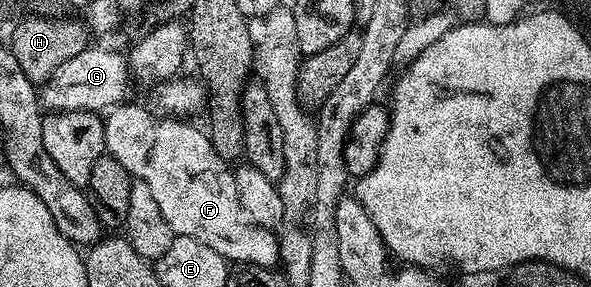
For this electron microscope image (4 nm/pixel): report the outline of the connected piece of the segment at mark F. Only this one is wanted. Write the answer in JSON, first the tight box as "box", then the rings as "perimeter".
{"box":[105,104,280,267],"perimeter":[[[119,104],[105,115],[106,154],[120,160],[120,164],[124,164],[124,168],[130,173],[131,179],[148,184],[164,220],[168,220],[171,232],[175,236],[192,236],[192,240],[208,244],[208,248],[220,252],[220,256],[234,264],[277,267],[280,262],[279,239],[275,231],[255,226],[244,217],[238,204],[234,170],[220,157],[216,148],[212,148],[209,133],[205,129],[197,130],[196,127],[189,126],[186,123],[189,121],[163,116],[153,109],[145,110],[142,106],[130,105]]]}

